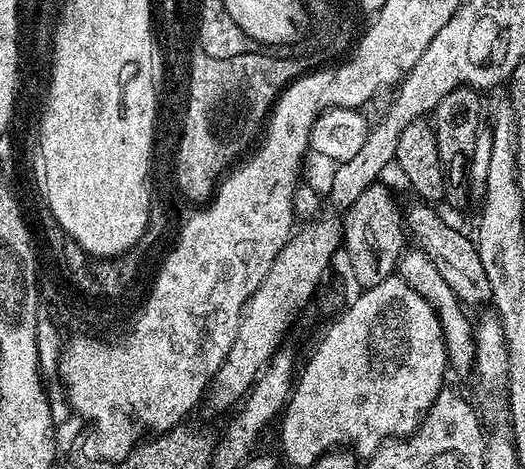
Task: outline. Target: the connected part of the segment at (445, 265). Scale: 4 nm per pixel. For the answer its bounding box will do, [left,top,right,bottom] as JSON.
[404,200,492,307]

